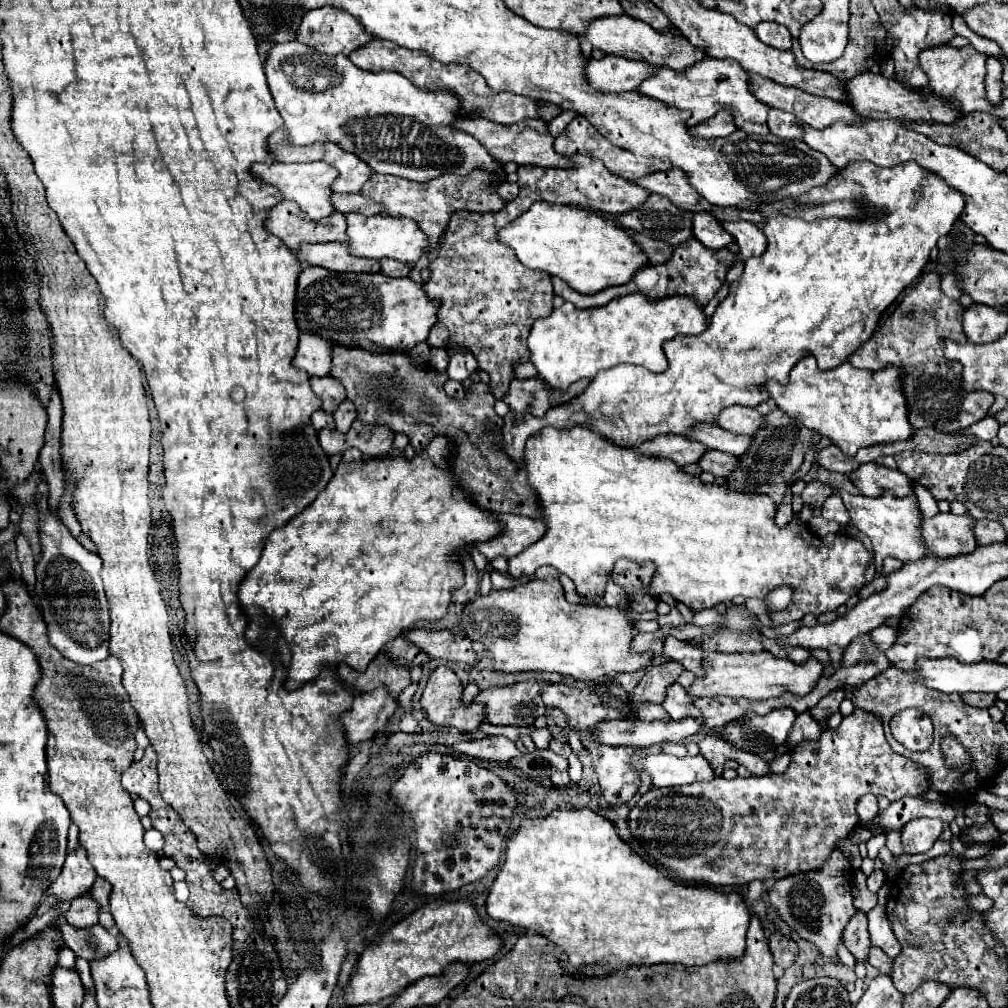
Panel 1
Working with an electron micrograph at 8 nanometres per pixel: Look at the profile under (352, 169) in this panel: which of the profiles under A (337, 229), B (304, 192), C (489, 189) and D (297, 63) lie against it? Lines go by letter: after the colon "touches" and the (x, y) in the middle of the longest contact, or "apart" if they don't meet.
A: apart
B: touches (334, 168)
C: touches (365, 182)
D: touches (352, 154)

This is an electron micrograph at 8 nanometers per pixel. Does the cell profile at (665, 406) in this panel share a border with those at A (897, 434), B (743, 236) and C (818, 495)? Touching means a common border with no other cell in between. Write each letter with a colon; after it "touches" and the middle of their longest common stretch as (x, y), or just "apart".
A: touches (794, 366)
B: touches (765, 243)
C: apart

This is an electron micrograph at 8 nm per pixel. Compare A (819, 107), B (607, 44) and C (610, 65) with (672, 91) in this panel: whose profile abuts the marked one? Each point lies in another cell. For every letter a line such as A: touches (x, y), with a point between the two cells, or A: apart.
A: touches (754, 95)
B: touches (678, 69)
C: touches (643, 78)

